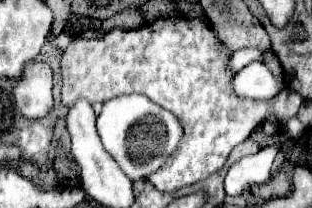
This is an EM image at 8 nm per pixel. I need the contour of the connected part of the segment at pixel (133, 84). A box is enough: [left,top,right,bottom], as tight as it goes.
[61,17,285,191]

